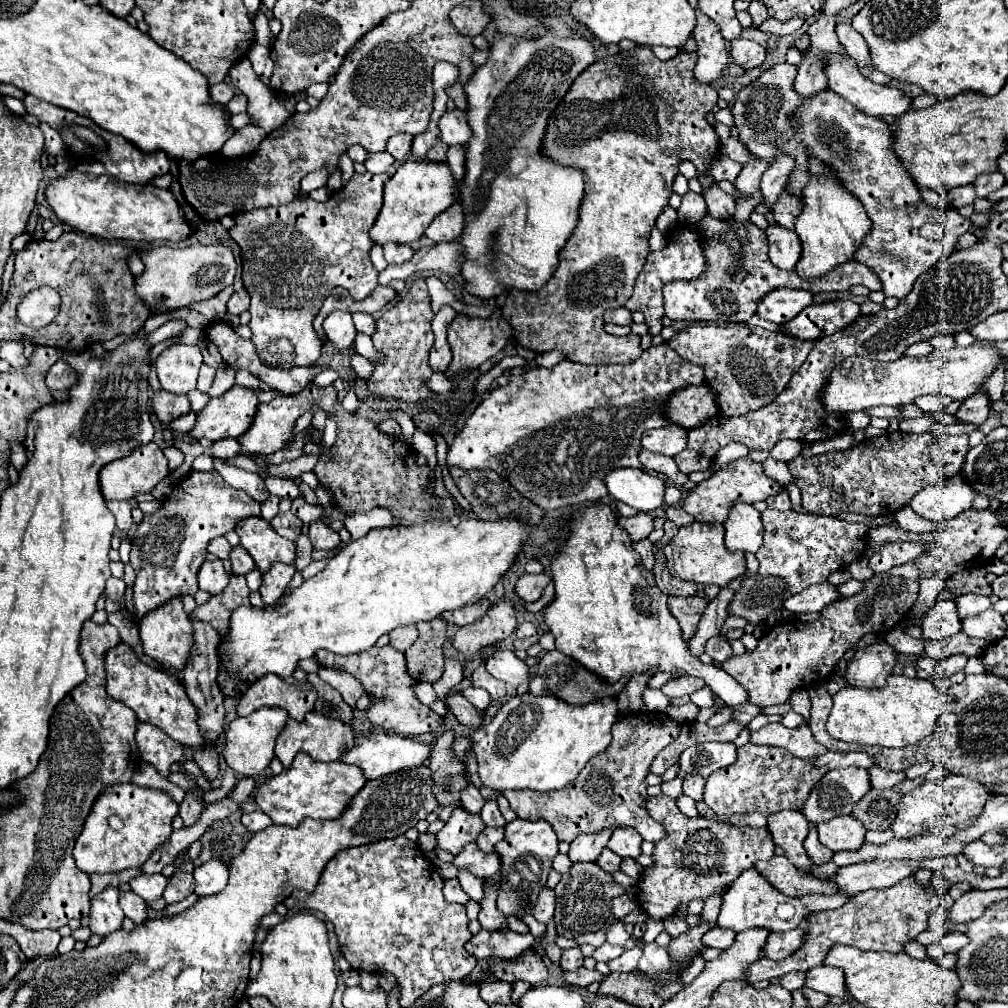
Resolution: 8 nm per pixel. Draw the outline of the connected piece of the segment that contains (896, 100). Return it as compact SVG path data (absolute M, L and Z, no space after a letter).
M823 54L825 60L825 68L823 72L827 74L829 80L829 90L837 92L841 98L845 98L847 102L851 102L857 110L871 114L871 116L901 116L907 110L911 110L911 98L907 98L899 88L893 86L879 86L871 80L867 80L859 70L857 64L851 56L847 54Z

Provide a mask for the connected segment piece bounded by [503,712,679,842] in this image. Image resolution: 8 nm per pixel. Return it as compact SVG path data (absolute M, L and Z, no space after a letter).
M639 712L633 716L619 718L613 724L611 744L593 756L579 776L567 784L563 790L553 792L535 792L535 790L507 790L503 796L509 800L511 810L523 820L547 820L559 840L573 842L581 832L599 832L603 828L631 826L643 840L657 842L665 836L663 826L655 822L647 810L647 784L645 776L653 758L679 736L679 724L673 722L667 714Z

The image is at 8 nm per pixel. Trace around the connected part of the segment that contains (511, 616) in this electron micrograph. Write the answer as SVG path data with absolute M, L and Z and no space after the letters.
M497 600L489 606L483 618L475 620L469 626L457 630L453 646L469 660L487 644L495 644L507 636L511 636L517 628L515 618L515 602L513 600Z

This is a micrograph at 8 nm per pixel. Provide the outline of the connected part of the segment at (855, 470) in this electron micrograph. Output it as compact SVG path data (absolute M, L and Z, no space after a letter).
M883 434L869 438L845 452L827 452L813 458L787 462L795 484L801 490L803 508L811 514L835 516L839 512L887 516L907 506L911 498L925 486L937 486L955 476L969 452L967 434L959 436L933 436L923 434Z

